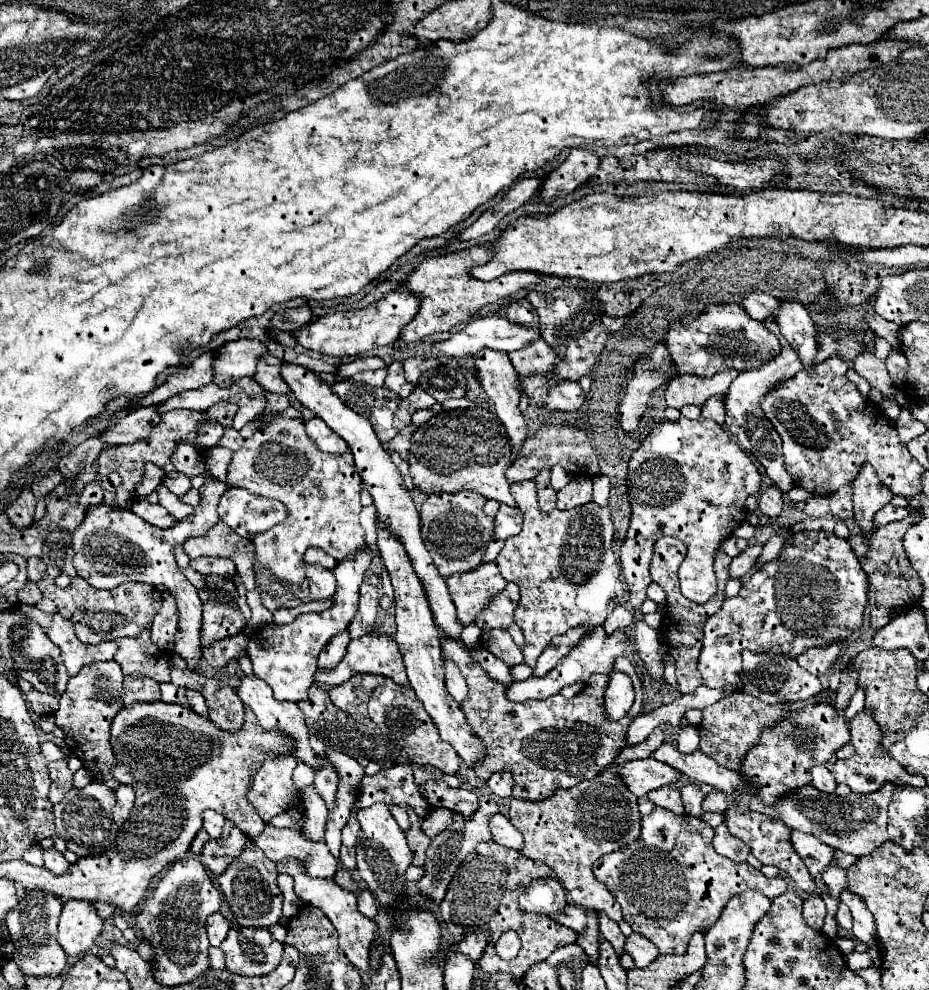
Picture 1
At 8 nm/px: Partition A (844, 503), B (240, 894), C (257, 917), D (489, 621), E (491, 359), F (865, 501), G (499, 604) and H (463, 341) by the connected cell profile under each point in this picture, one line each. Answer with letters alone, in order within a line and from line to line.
A
B C
D G
E
F
H

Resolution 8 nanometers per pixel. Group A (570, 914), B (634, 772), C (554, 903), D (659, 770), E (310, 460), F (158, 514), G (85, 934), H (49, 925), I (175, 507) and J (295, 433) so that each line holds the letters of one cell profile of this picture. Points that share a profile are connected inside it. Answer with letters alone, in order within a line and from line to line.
A
B D
C
E J
F
G
H
I

